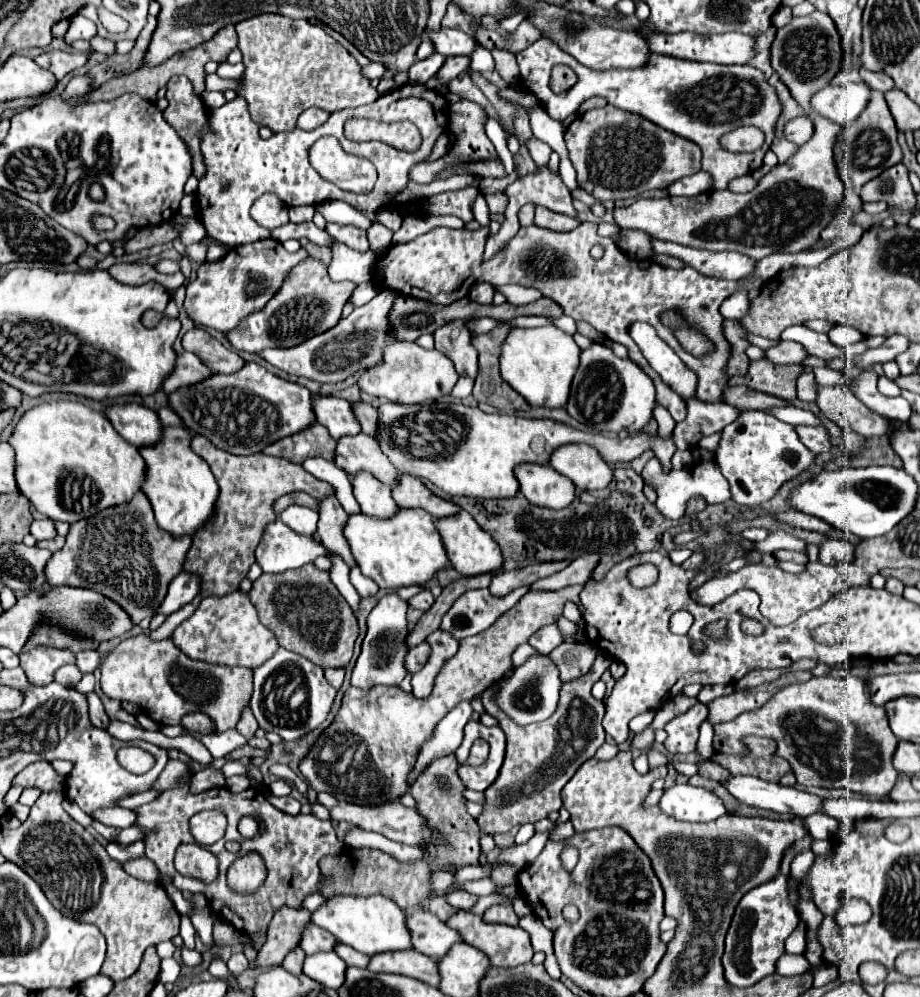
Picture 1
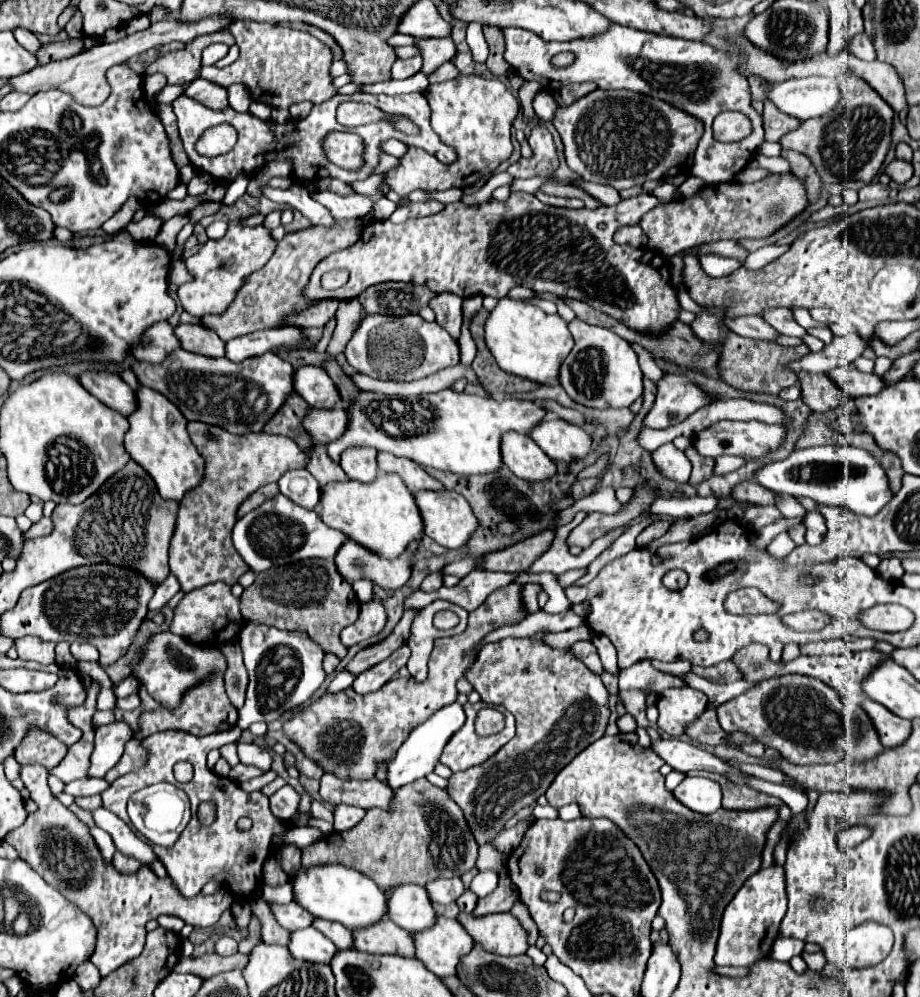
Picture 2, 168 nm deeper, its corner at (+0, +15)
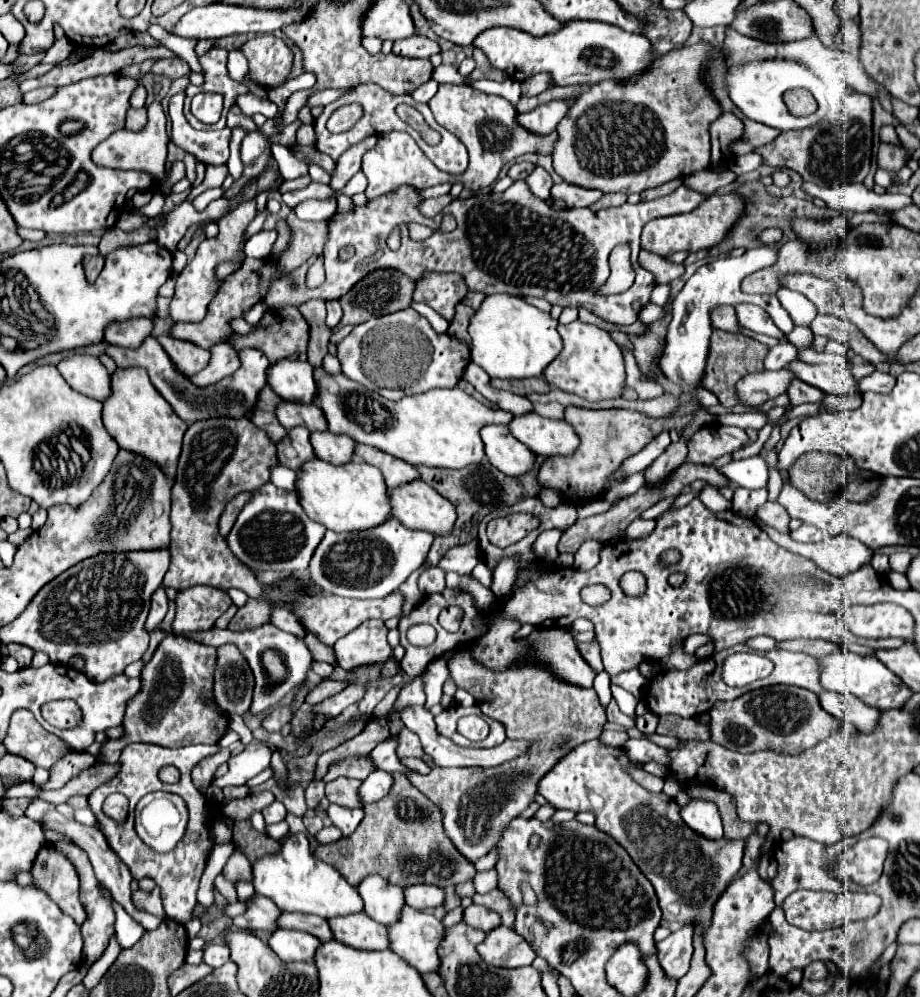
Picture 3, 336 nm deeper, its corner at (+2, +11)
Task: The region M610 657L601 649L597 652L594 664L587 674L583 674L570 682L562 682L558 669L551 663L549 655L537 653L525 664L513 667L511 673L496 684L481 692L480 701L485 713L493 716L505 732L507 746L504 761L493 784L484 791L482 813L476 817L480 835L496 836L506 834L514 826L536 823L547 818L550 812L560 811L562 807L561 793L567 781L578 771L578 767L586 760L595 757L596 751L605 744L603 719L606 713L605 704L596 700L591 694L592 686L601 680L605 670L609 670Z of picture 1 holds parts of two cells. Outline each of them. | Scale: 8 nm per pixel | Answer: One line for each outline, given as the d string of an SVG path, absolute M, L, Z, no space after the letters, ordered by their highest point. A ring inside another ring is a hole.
M601 649L587 674L570 682L563 682L560 697L553 714L543 722L520 725L508 716L495 701L496 684L481 692L480 701L485 713L493 716L505 732L507 746L504 761L493 784L484 791L482 813L476 817L480 835L506 834L514 826L536 823L547 818L550 812L560 811L561 793L567 781L586 760L595 757L596 751L605 744L603 719L605 704L591 694L592 686L609 670L610 657Z
M537 653L534 657L530 657L525 664L513 667L511 673L496 682L495 701L517 724L543 722L554 713L562 684L558 669L551 663L549 655Z

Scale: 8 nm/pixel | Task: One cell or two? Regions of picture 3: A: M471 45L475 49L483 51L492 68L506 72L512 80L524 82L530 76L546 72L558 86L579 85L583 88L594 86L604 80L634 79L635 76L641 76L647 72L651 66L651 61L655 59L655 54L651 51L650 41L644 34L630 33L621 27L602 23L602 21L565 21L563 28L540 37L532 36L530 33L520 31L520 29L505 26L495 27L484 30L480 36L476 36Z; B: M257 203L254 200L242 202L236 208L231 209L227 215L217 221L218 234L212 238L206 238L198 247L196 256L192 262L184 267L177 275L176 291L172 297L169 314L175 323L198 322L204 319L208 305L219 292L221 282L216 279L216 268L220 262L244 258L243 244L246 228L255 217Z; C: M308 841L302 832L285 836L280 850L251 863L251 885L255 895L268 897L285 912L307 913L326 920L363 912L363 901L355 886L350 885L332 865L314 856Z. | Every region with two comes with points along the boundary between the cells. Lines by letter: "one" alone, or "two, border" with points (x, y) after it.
A: one
B: one
C: one

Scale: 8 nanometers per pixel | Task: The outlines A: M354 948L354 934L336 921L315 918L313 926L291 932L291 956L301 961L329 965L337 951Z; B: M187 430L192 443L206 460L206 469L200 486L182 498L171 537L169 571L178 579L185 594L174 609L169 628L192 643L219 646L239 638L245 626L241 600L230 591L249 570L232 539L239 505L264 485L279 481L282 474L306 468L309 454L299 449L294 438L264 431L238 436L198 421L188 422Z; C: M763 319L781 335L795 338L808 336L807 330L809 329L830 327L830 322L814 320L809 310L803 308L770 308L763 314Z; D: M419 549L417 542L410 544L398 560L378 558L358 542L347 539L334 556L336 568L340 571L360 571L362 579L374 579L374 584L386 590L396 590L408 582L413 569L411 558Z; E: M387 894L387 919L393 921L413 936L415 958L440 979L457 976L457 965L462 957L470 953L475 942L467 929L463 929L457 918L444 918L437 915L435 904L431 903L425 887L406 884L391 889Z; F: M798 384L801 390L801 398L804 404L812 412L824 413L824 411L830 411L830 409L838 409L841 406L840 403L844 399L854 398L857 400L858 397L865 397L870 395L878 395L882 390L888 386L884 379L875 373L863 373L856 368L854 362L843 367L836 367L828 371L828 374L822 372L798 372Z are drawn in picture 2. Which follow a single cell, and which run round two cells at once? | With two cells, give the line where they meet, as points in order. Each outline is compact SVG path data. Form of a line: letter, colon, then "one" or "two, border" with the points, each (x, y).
A: two, border (312, 926), (317, 928), (338, 949)
B: two, border (230, 586), (225, 582), (215, 581), (192, 588), (185, 593)
C: two, border (791, 308), (793, 318), (806, 330)
D: one
E: two, border (439, 916), (433, 925), (417, 932), (413, 936)
F: two, border (828, 374), (827, 376), (849, 396)

